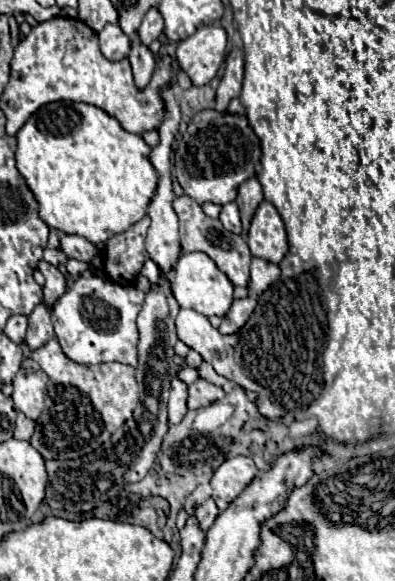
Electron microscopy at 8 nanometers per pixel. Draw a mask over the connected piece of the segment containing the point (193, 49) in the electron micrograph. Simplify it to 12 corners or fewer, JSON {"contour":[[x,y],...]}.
{"contour":[[218,24],[198,28],[176,48],[194,86],[216,76],[226,52]]}

